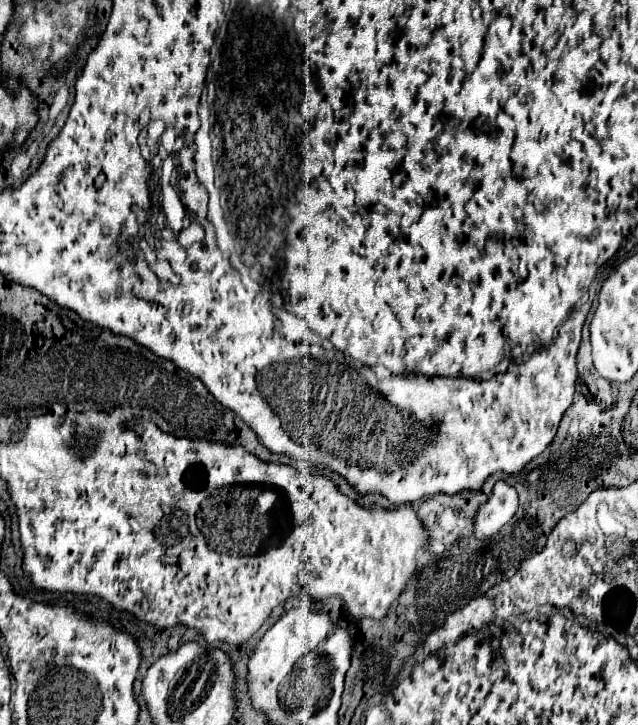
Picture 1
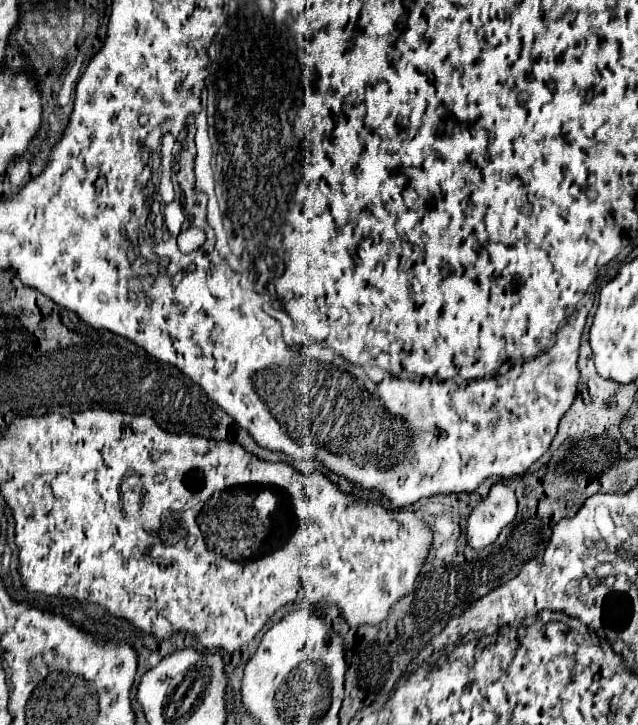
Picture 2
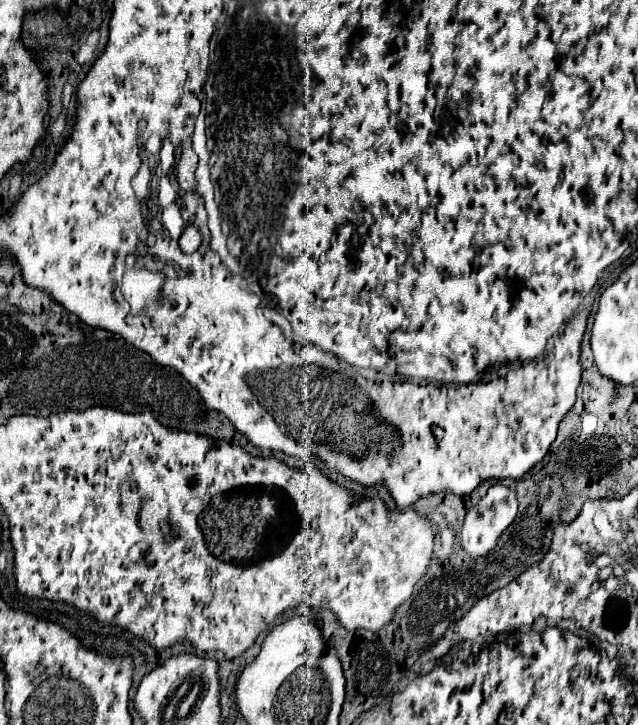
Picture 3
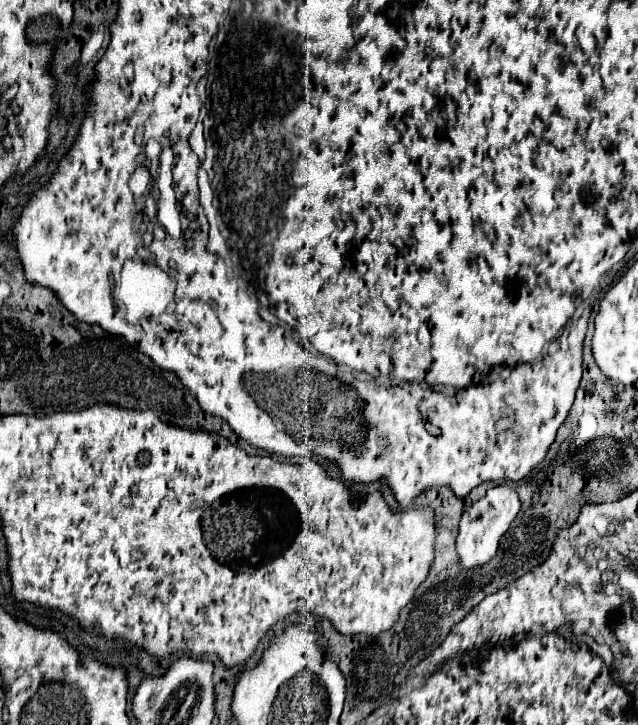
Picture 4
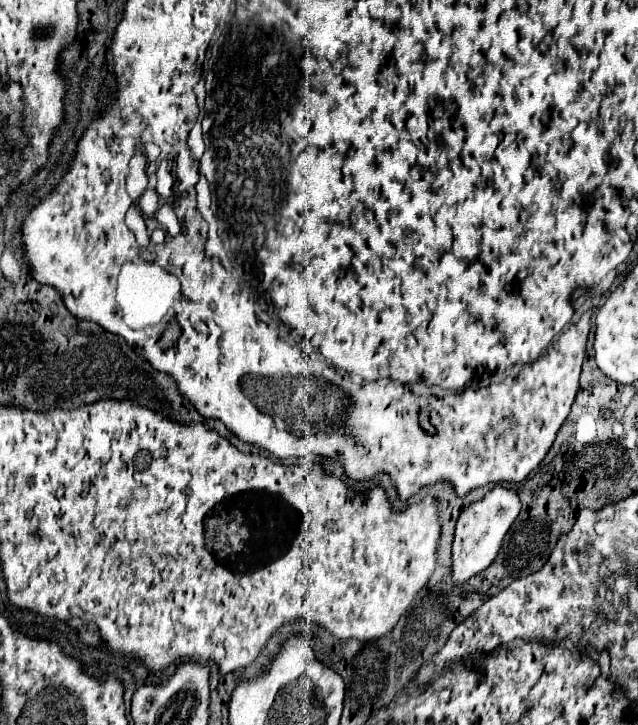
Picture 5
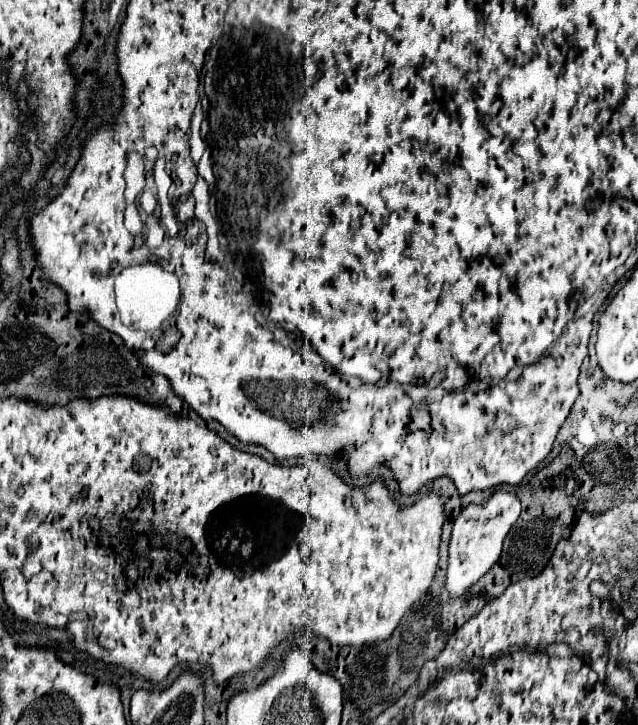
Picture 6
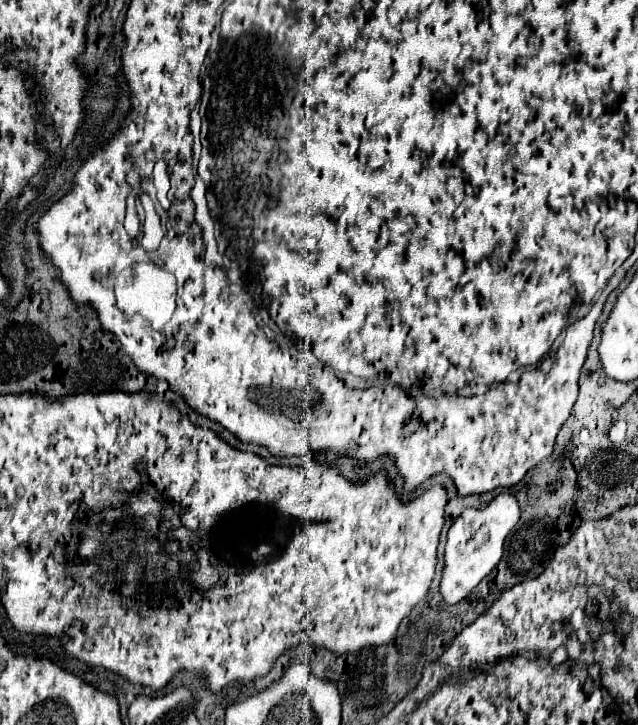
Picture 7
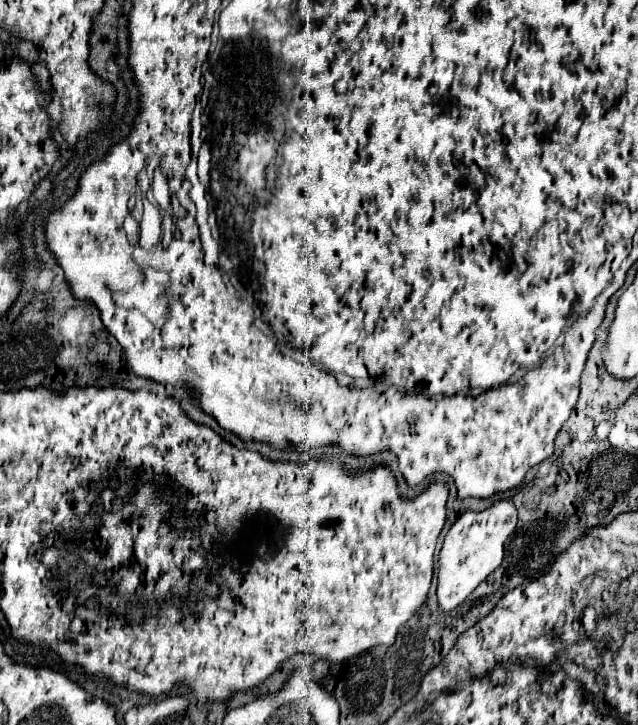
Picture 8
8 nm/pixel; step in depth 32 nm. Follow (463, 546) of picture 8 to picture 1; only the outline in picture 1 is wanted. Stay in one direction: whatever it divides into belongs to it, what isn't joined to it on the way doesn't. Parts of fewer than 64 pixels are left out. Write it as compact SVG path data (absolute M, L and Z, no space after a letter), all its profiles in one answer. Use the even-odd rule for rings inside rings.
M500 480L494 486L494 494L490 500L480 506L474 518L474 536L480 540L488 540L514 516L518 508L518 492L506 480Z

